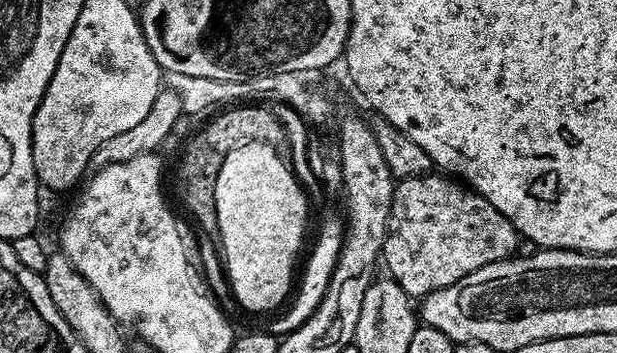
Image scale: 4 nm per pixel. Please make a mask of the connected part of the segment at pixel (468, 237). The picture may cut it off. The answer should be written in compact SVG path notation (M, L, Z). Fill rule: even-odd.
M432 171L419 177L402 178L396 184L381 261L384 266L387 264L391 272L388 274L399 282L408 297L422 299L433 291L465 279L465 275L489 263L508 260L516 252L515 241L517 234L513 223L509 223L509 219L505 219L505 215L501 215L501 211L489 203L489 199L450 176Z

